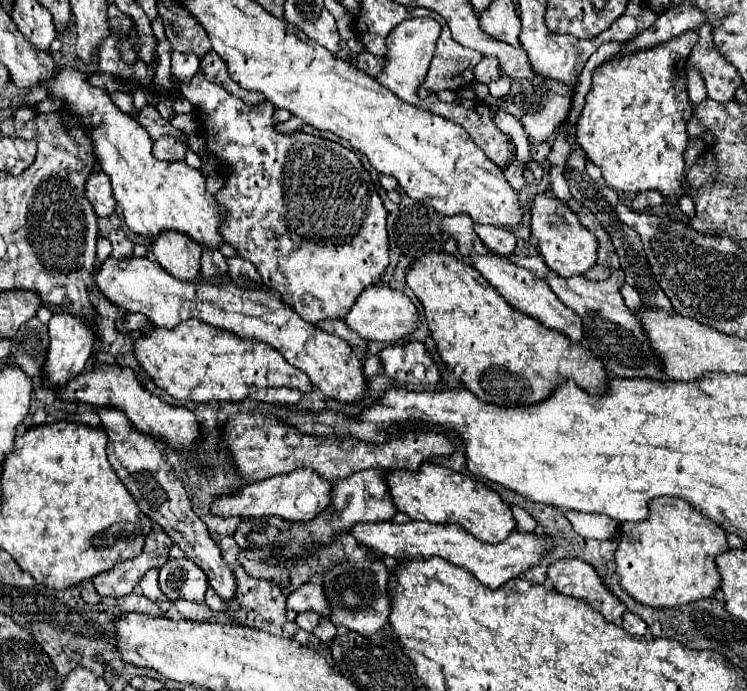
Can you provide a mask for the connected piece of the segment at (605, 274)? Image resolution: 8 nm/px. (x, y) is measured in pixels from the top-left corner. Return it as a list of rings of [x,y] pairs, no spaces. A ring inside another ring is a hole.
[[[595,264],[586,274],[584,277],[593,280],[593,281],[603,281],[608,279],[611,276],[611,270],[608,268],[604,268],[599,264]]]

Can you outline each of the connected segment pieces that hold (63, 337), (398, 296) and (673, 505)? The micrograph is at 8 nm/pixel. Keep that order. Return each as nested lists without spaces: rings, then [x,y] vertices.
[[[54,314],[48,324],[48,330],[50,348],[44,364],[44,382],[50,386],[64,386],[70,378],[78,376],[84,370],[88,358],[92,356],[92,346],[98,338],[98,332],[94,326],[86,326],[82,318],[70,318],[70,314]]]
[[[370,286],[360,294],[348,316],[344,318],[346,324],[356,330],[364,340],[384,340],[384,342],[398,342],[400,338],[412,334],[418,326],[418,310],[412,300],[388,286]]]
[[[654,498],[650,502],[650,516],[642,522],[622,524],[622,540],[616,550],[616,572],[620,576],[622,588],[644,606],[664,608],[696,602],[702,598],[712,598],[720,590],[720,574],[716,568],[716,556],[730,550],[726,532],[714,520],[706,518],[702,512],[694,510],[690,502],[680,498]]]

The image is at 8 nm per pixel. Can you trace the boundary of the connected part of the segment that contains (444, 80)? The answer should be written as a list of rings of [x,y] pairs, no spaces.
[[[424,8],[424,16],[434,18],[442,26],[440,46],[436,46],[436,50],[434,50],[434,58],[430,62],[428,76],[424,80],[424,90],[428,94],[440,92],[440,90],[458,92],[460,88],[474,82],[472,68],[478,64],[482,54],[478,54],[476,50],[470,50],[470,48],[464,50],[464,46],[454,42],[450,36],[450,30],[446,26],[446,20],[442,16],[438,16],[436,12]]]

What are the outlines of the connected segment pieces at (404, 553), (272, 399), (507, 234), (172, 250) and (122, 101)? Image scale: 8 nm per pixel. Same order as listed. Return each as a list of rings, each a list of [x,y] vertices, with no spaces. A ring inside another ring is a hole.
[[[380,522],[380,524],[356,524],[348,534],[356,538],[360,546],[368,550],[374,558],[396,558],[400,560],[416,560],[416,558],[430,558],[430,556],[440,556],[456,566],[466,568],[472,572],[484,586],[488,588],[498,588],[512,580],[514,576],[520,576],[526,572],[530,566],[540,564],[542,552],[548,552],[554,542],[550,538],[538,536],[538,534],[522,534],[522,532],[512,532],[504,542],[500,544],[488,544],[480,542],[472,534],[466,534],[466,530],[460,530],[462,526],[458,524],[430,524],[430,522],[406,522],[406,524],[396,524],[396,522]]]
[[[270,388],[264,394],[264,402],[280,404],[280,406],[296,404],[300,398],[302,398],[302,394],[298,394],[298,390],[292,390],[292,388]]]
[[[474,224],[474,232],[482,240],[482,244],[486,244],[486,248],[490,248],[494,254],[510,256],[516,248],[516,236],[506,228]]]
[[[162,232],[152,244],[152,254],[168,274],[174,274],[174,278],[194,282],[194,278],[200,276],[202,248],[180,232]]]
[[[121,91],[109,92],[109,96],[114,104],[124,113],[137,117],[139,111],[134,109],[133,97],[131,94]]]

